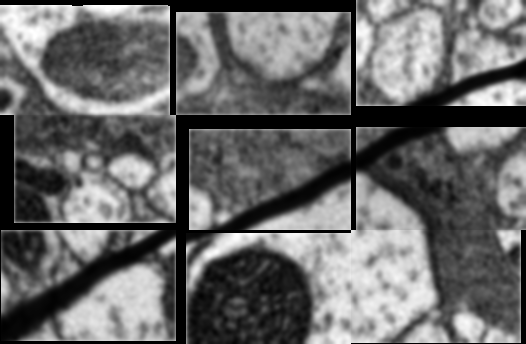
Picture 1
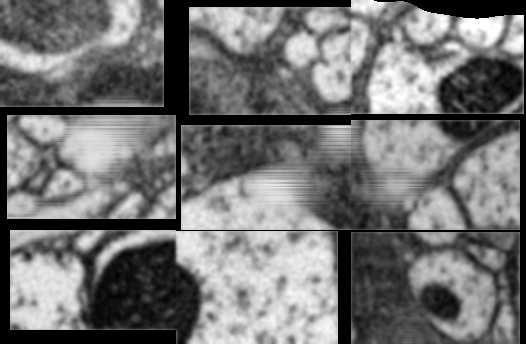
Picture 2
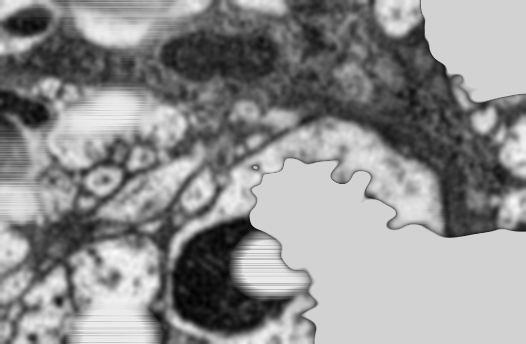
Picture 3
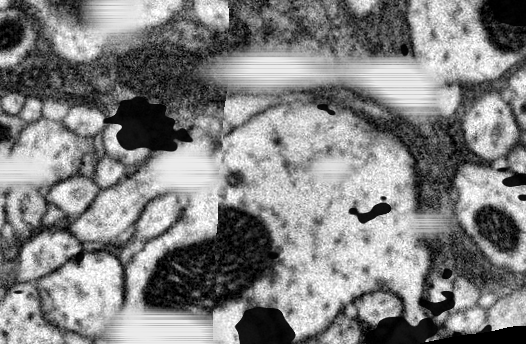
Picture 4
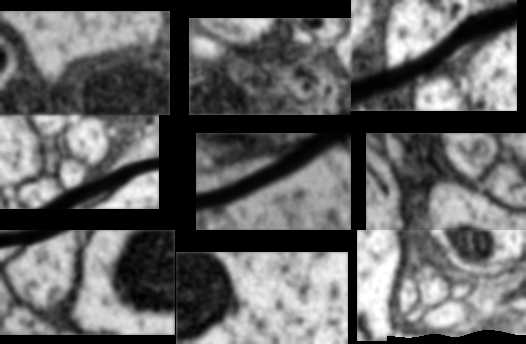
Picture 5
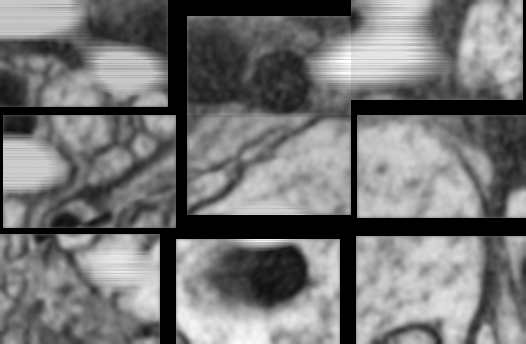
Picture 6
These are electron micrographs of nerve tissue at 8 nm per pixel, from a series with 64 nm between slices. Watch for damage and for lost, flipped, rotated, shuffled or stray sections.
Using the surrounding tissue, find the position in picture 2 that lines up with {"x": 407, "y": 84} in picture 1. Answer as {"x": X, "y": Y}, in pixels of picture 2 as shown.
{"x": 341, "y": 96}

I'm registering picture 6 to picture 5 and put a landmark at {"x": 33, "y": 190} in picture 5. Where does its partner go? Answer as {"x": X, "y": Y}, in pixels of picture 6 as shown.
{"x": 102, "y": 162}

